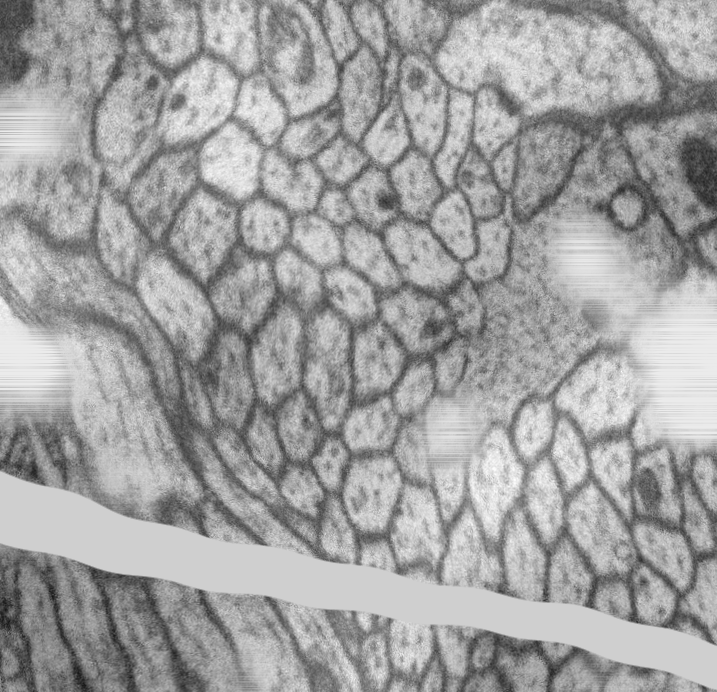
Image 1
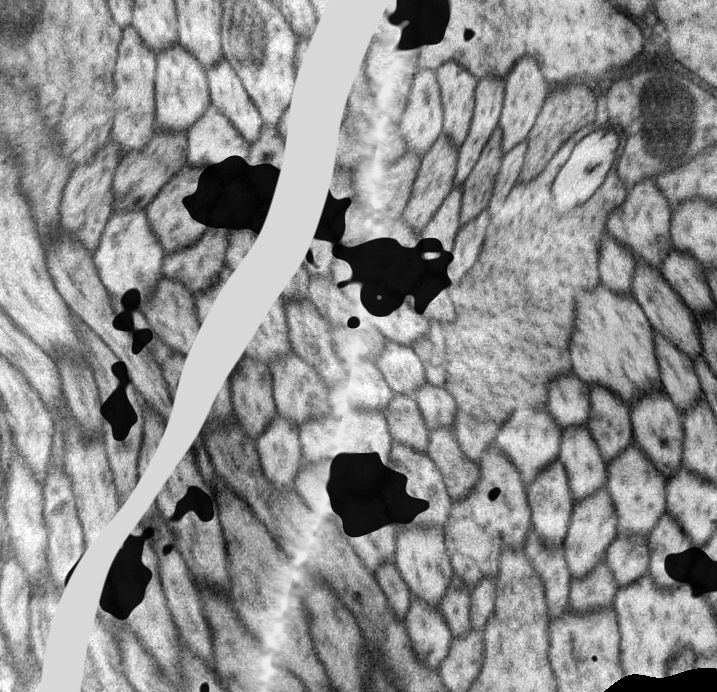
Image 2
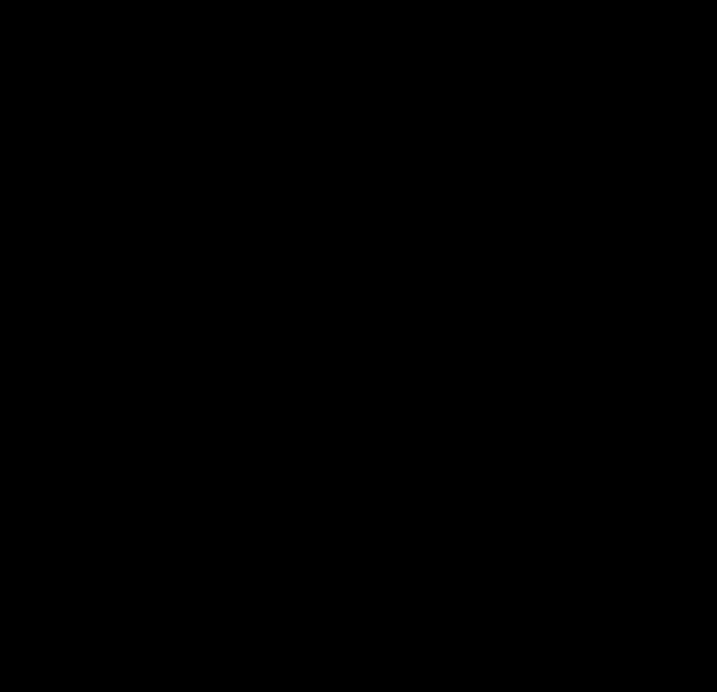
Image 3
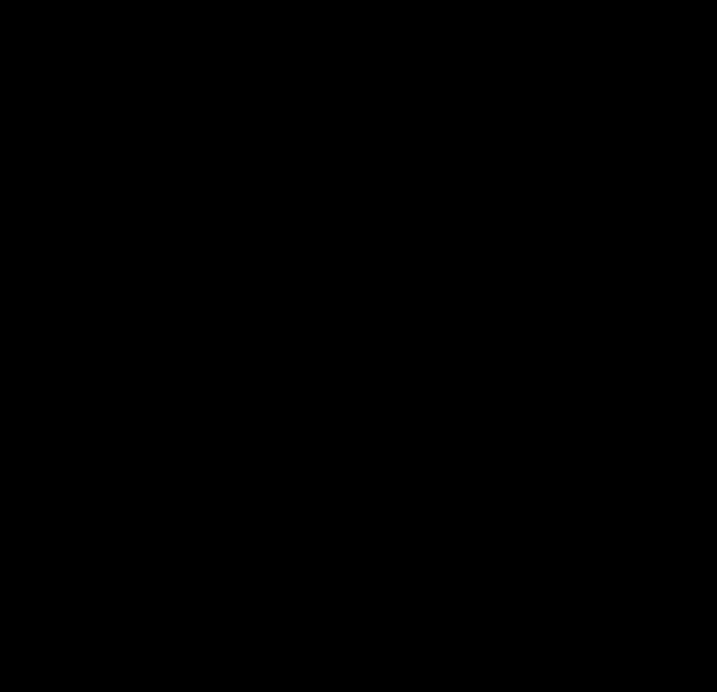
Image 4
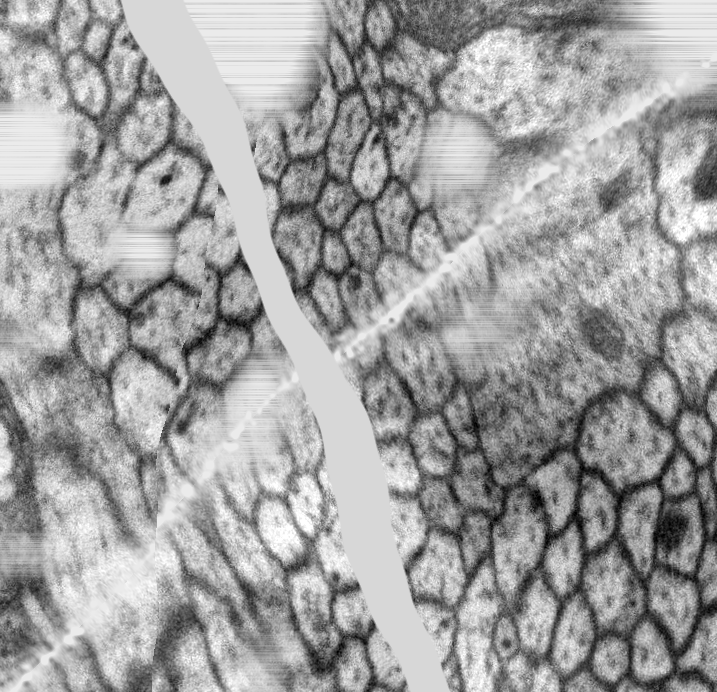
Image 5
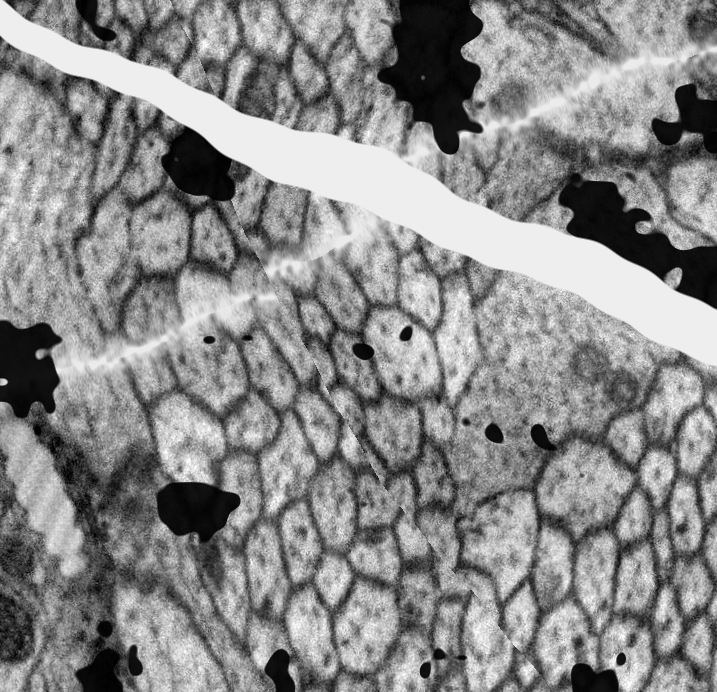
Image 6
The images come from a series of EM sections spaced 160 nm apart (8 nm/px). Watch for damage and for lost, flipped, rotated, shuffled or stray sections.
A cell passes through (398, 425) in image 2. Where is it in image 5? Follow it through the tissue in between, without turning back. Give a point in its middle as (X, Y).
(442, 509)

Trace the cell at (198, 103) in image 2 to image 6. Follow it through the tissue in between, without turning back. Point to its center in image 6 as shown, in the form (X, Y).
(161, 232)

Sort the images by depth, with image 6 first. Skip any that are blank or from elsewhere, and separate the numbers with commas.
6, 5, 1, 2

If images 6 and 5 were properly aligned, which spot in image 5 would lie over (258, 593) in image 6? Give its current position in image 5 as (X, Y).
(235, 543)

